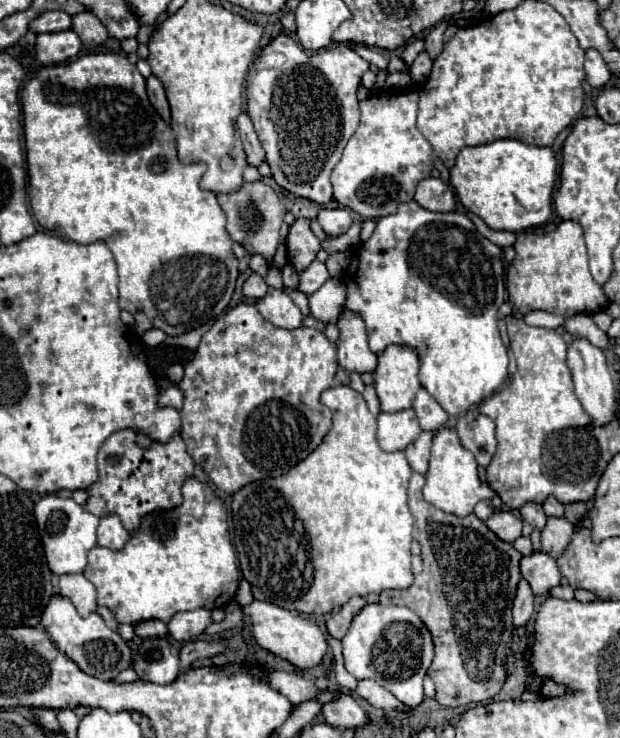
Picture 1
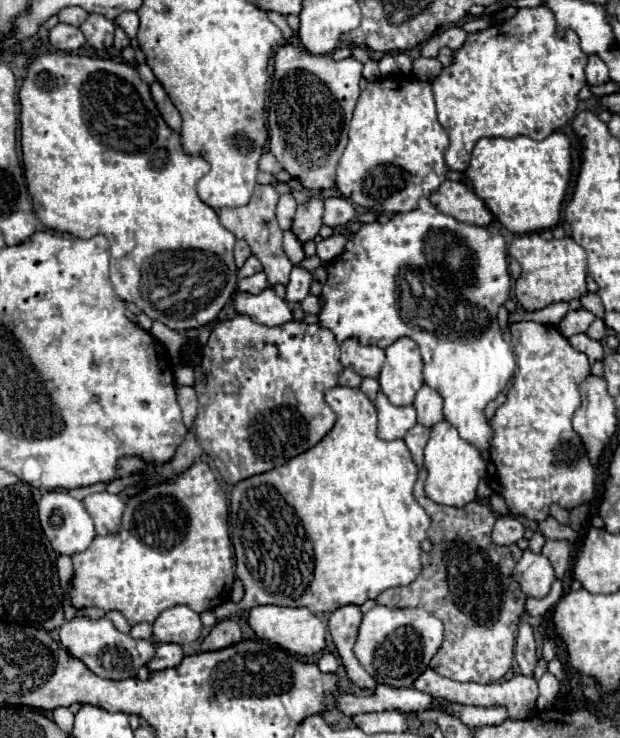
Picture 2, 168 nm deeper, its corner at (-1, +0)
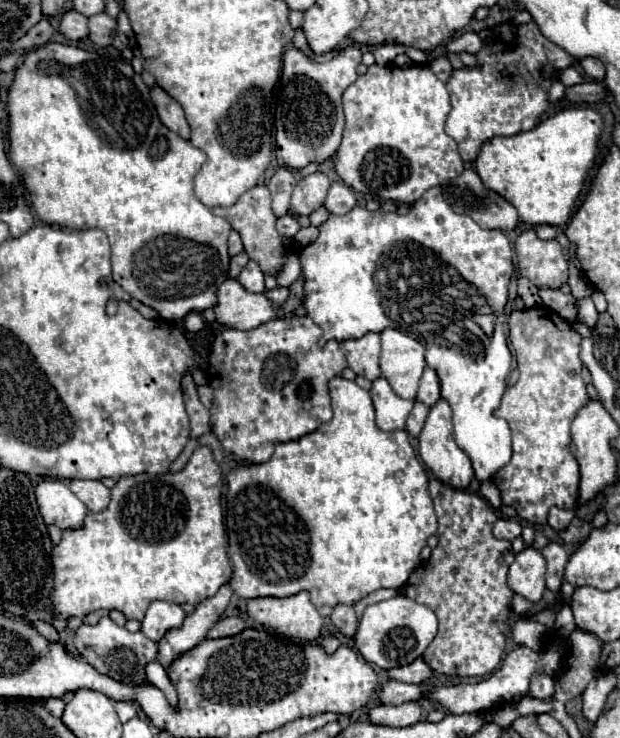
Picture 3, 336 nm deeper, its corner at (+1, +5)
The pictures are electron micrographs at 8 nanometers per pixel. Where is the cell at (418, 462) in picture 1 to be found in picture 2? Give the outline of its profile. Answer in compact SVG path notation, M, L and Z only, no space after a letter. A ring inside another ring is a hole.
M416 424L412 430L408 430L408 434L404 438L416 466L424 464L424 448L428 444L428 438L430 438L430 430L426 426L420 426L420 424Z

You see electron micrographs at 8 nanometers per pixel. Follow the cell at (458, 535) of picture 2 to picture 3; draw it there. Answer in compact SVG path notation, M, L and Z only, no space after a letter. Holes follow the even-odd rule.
M436 479L430 481L428 491L438 515L438 547L432 549L424 567L410 575L400 593L430 607L438 617L438 635L426 647L424 661L444 675L484 677L500 665L510 633L508 607L514 593L506 585L506 573L514 561L512 545L510 541L494 539L492 525L498 515L484 497L454 489Z

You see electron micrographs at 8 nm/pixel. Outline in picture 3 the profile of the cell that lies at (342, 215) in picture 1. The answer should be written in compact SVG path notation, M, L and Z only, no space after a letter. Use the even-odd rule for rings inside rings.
M334 181L330 191L328 191L328 197L326 197L326 209L334 215L344 215L348 213L350 209L354 209L358 203L358 195L354 189L350 189L346 183L340 183L340 181Z

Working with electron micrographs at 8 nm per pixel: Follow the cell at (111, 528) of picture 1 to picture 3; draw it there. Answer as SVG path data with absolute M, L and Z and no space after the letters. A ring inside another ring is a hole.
M70 479L66 481L74 495L94 513L102 511L110 503L110 489L102 485L102 481L88 481L88 479Z

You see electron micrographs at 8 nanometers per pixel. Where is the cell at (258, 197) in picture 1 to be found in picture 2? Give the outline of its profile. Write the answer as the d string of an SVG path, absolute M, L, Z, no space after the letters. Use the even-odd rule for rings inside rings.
M258 184L248 204L238 206L238 208L220 208L218 210L218 218L220 218L222 226L228 228L236 238L246 240L252 254L262 262L270 286L286 284L288 278L290 278L290 270L292 270L292 262L286 258L286 254L282 250L282 230L280 230L278 222L276 222L278 198L280 196L278 196L278 192L276 192L276 188L272 184L268 184L268 186Z

